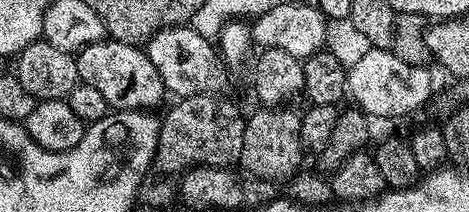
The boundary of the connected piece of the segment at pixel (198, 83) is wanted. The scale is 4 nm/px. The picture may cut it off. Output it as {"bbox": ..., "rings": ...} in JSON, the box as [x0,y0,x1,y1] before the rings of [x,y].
{"bbox":[146,25,230,98],"rings":[[[191,25],[171,26],[159,30],[153,38],[146,43],[146,53],[150,64],[158,68],[158,76],[162,76],[165,91],[169,95],[189,98],[195,94],[225,93],[228,86],[230,70],[225,65],[219,49],[214,45],[213,39],[203,38]]]}

